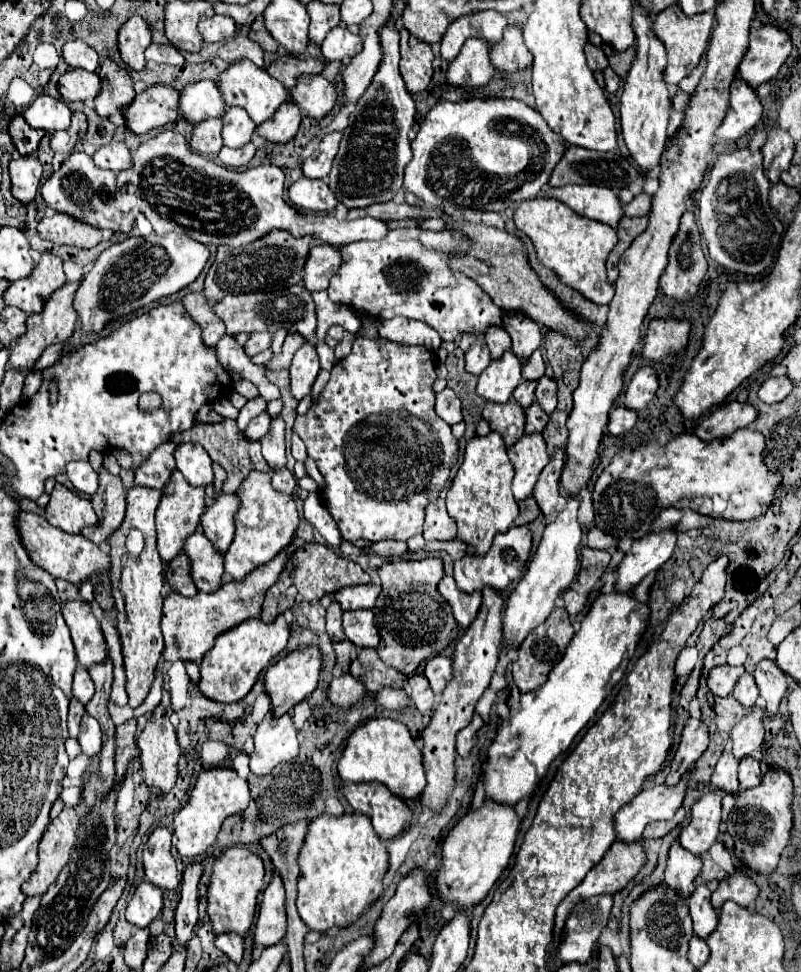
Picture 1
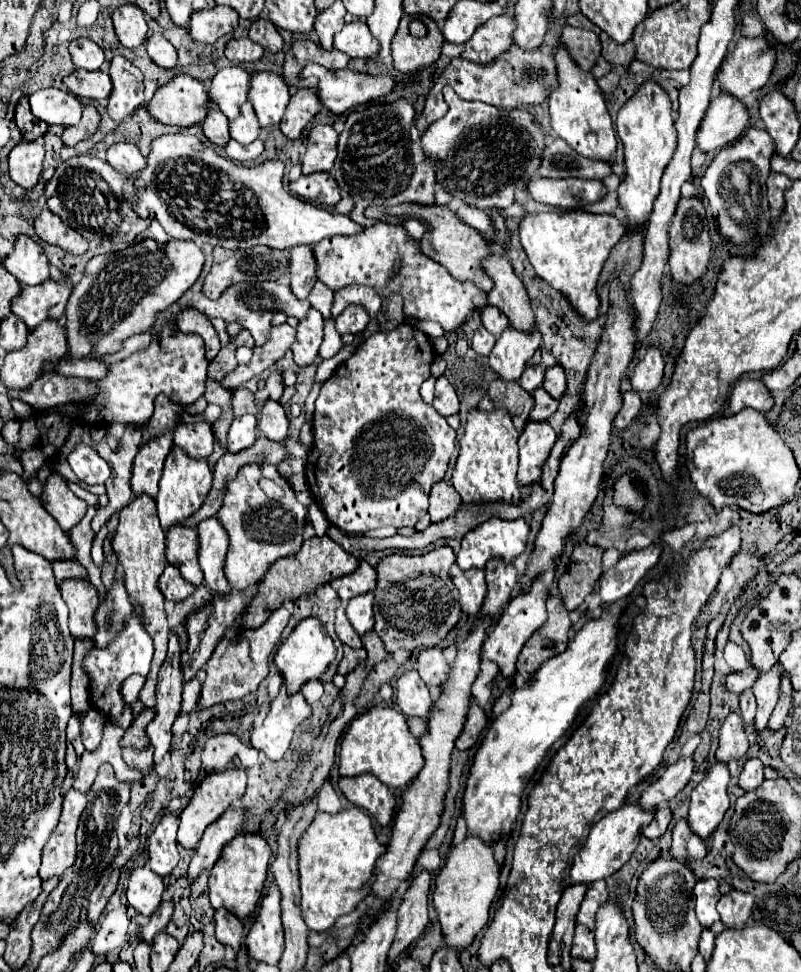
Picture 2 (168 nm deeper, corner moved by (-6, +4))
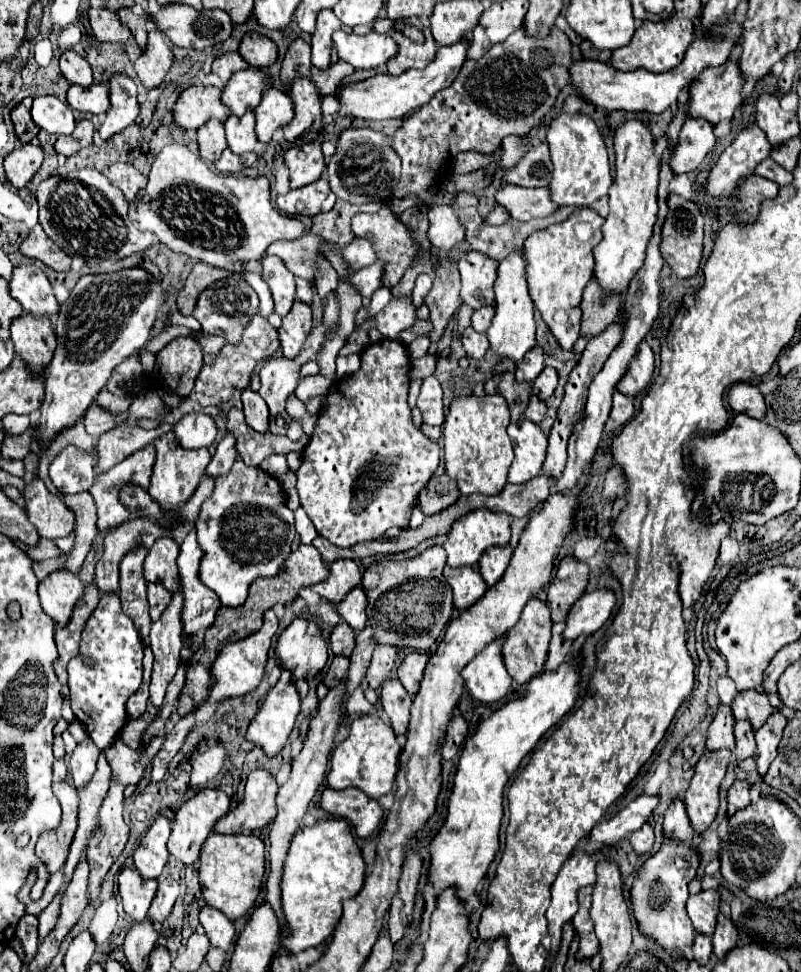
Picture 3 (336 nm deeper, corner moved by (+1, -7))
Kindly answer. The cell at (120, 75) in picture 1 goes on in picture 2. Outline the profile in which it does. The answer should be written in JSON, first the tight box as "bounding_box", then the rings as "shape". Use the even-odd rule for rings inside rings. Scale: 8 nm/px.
{"bounding_box":[107,56,145,122],"shape":[[[115,56],[111,60],[111,80],[113,92],[109,96],[107,114],[121,122],[123,118],[135,114],[135,110],[145,102],[143,100],[143,74],[137,66],[133,66],[127,58]]]}

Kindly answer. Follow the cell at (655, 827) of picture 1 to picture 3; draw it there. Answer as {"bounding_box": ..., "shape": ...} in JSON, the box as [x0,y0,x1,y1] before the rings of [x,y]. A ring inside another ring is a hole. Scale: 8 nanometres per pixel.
{"bounding_box":[630,823,654,855],"shape":[[[644,823],[642,829],[638,829],[632,837],[630,837],[630,843],[632,843],[632,849],[642,855],[642,853],[648,853],[654,845],[654,829],[650,823]]]}

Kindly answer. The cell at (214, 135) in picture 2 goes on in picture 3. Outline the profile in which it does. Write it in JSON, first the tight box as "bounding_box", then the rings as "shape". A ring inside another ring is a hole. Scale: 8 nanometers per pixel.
{"bounding_box":[198,121,228,163],"shape":[[[208,121],[204,127],[198,129],[198,147],[202,159],[210,163],[220,159],[222,151],[228,147],[224,139],[224,127],[220,121]]]}

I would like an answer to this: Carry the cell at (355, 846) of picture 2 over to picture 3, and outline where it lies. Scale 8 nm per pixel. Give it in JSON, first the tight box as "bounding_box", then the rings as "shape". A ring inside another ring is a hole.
{"bounding_box":[282,819,366,953],"shape":[[[344,819],[318,821],[314,827],[300,829],[288,849],[282,873],[282,909],[292,935],[284,939],[290,953],[322,945],[342,917],[342,901],[354,897],[364,883],[366,863],[352,837],[350,823]]]}

